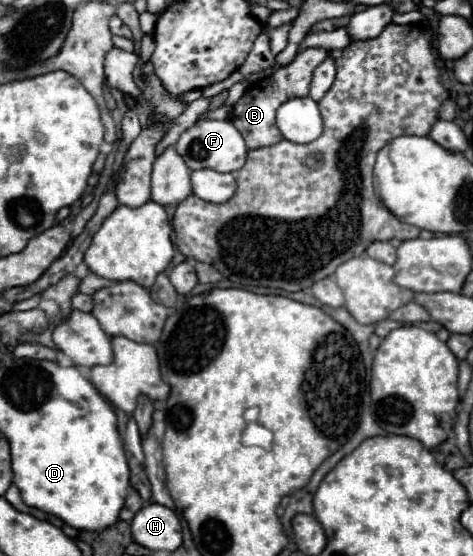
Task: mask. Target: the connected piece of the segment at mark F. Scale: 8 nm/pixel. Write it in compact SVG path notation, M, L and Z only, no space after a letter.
M197 120L191 128L187 128L177 144L175 144L177 154L185 160L189 170L201 170L201 168L211 168L217 172L235 172L239 170L245 160L247 160L247 146L245 140L241 138L239 130L233 126L231 120Z

